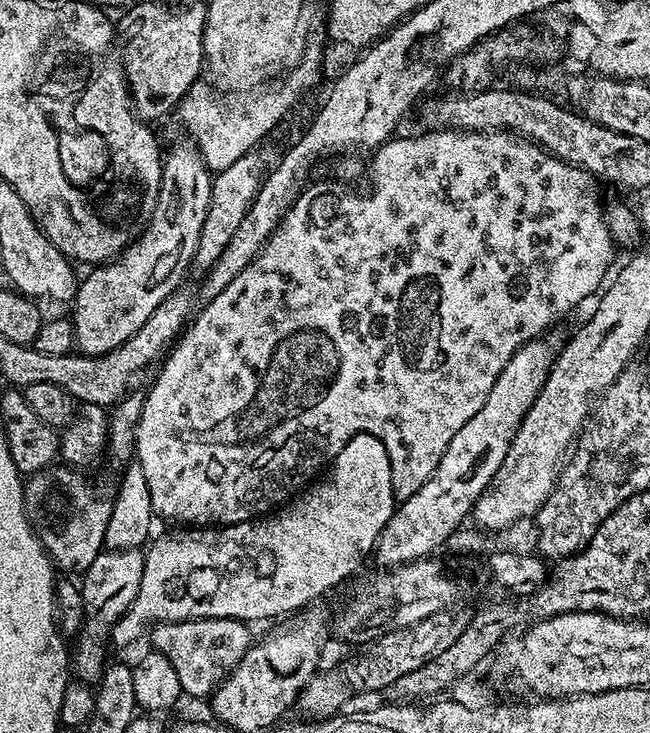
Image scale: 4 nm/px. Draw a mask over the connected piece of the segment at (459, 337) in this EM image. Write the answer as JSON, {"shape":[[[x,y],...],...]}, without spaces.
{"shape":[[[428,130],[423,134],[425,136],[397,135],[375,149],[373,156],[376,157],[372,160],[372,168],[370,164],[373,184],[372,193],[369,196],[352,196],[350,190],[352,188],[344,182],[312,185],[309,183],[292,201],[291,208],[285,212],[277,231],[273,233],[268,243],[265,244],[263,251],[256,257],[255,262],[250,266],[246,266],[246,270],[242,270],[242,274],[238,274],[238,278],[234,278],[234,282],[230,282],[230,286],[226,286],[226,290],[222,290],[222,294],[218,294],[218,298],[207,301],[203,305],[204,309],[201,312],[199,309],[195,313],[190,326],[185,327],[179,339],[171,345],[170,351],[163,357],[162,363],[159,365],[159,368],[161,367],[160,373],[157,374],[156,381],[152,384],[152,389],[146,392],[144,396],[144,405],[136,423],[136,446],[134,449],[135,459],[142,466],[142,474],[146,474],[146,486],[150,486],[150,502],[152,503],[153,513],[159,519],[161,516],[164,520],[177,520],[175,523],[180,526],[223,526],[244,521],[254,521],[265,514],[271,513],[273,509],[283,505],[289,498],[296,496],[321,469],[332,463],[335,456],[355,435],[360,435],[363,432],[381,439],[382,445],[386,446],[386,451],[390,456],[393,494],[397,501],[408,500],[414,494],[418,494],[418,490],[422,490],[426,478],[430,478],[430,474],[434,474],[434,470],[438,470],[438,462],[442,462],[442,454],[446,454],[446,446],[450,446],[450,438],[454,438],[454,434],[458,434],[458,430],[462,430],[462,426],[466,426],[466,422],[470,422],[470,418],[474,418],[474,414],[478,414],[478,410],[482,410],[482,402],[486,402],[486,394],[490,394],[494,382],[498,382],[498,374],[502,374],[506,362],[510,362],[513,354],[527,340],[534,340],[545,335],[555,325],[552,323],[559,316],[566,315],[575,304],[582,303],[587,296],[593,295],[592,297],[595,297],[601,291],[602,285],[609,275],[608,267],[612,264],[612,255],[618,252],[618,248],[613,243],[611,232],[608,229],[605,205],[602,200],[600,202],[600,196],[596,193],[598,184],[591,172],[583,172],[583,170],[575,168],[565,160],[559,160],[556,156],[548,155],[539,144],[533,144],[532,141],[525,140],[522,136],[506,131]]]}

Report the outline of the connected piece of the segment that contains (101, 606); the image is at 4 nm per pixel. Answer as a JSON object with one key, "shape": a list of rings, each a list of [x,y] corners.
{"shape":[[[138,548],[130,550],[101,550],[98,558],[90,562],[90,566],[82,573],[80,593],[84,603],[84,623],[82,631],[75,637],[74,647],[70,652],[70,664],[81,681],[96,682],[104,673],[104,644],[112,627],[134,602],[138,594],[139,583],[142,582],[145,553]]]}

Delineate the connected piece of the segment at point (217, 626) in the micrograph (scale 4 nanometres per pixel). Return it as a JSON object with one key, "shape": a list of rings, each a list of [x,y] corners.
{"shape":[[[224,617],[158,623],[150,632],[151,647],[169,659],[170,666],[174,666],[181,692],[208,698],[252,647],[254,635],[248,628],[251,627],[245,621]]]}

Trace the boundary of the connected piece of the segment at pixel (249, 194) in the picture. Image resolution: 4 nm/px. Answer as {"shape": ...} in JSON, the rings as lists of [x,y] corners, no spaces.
{"shape":[[[260,151],[247,152],[242,158],[238,158],[238,162],[233,162],[226,166],[226,170],[213,175],[210,206],[206,210],[206,220],[202,222],[202,234],[198,238],[198,248],[191,265],[195,271],[198,270],[197,273],[210,271],[214,262],[218,262],[218,254],[222,254],[222,250],[230,246],[230,237],[238,231],[242,218],[246,218],[246,210],[250,210],[260,185],[264,183],[264,177],[273,163],[270,155]]]}

